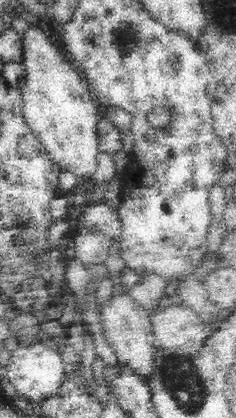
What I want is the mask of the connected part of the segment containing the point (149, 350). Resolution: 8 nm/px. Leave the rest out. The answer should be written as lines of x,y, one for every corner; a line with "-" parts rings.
127,293
111,296
101,309
104,336
114,350
119,364
148,382
155,369
156,341
151,326
151,312
141,308

